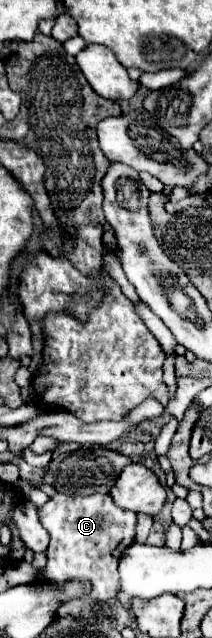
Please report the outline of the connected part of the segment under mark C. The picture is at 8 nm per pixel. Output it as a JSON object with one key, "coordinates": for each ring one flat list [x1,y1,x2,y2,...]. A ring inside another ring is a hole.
{"coordinates":[[54,494,42,508,38,508,42,526,50,534,50,546,46,550,48,564,40,576,62,582,66,578,90,578,92,592,80,600,70,600,60,608,60,616,72,614,80,620,94,622,92,604,110,602,118,594,118,560,134,542,136,514,122,510,114,504,110,494,92,494,92,496,66,496]]}

